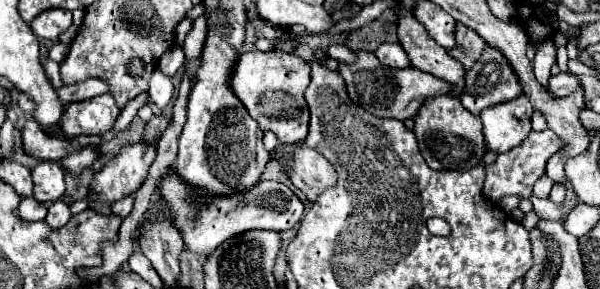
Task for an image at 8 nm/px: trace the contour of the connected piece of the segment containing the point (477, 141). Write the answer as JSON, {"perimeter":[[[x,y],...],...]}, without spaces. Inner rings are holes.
{"perimeter":[[[441,95],[429,99],[419,115],[415,117],[415,137],[419,141],[419,149],[423,159],[431,169],[451,169],[451,171],[467,171],[473,165],[483,163],[483,155],[487,151],[483,125],[481,121],[463,109],[461,101],[449,95]]]}

